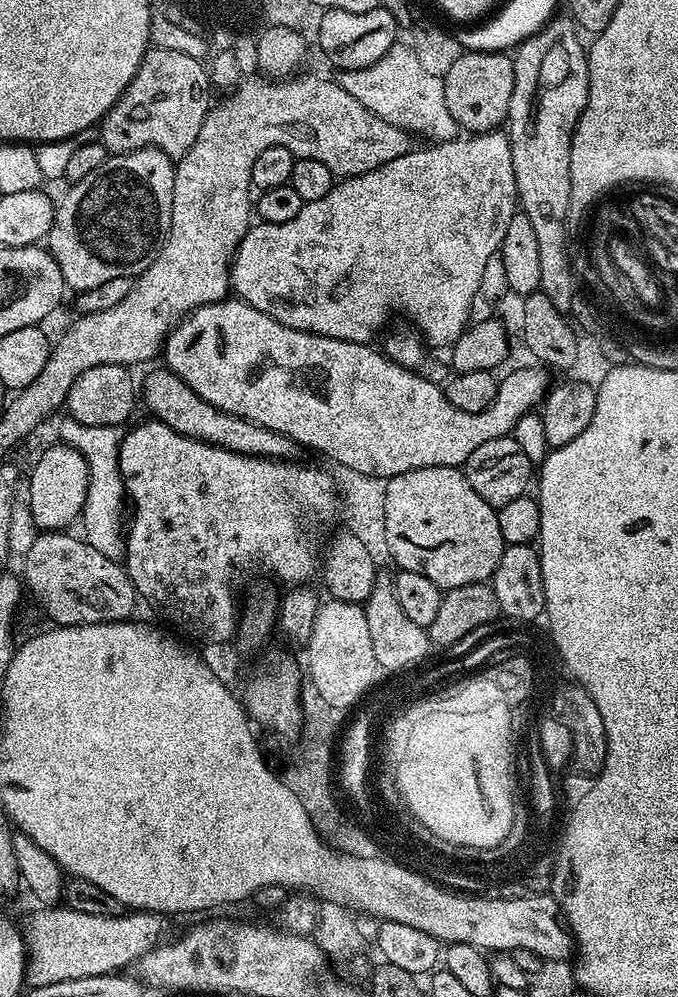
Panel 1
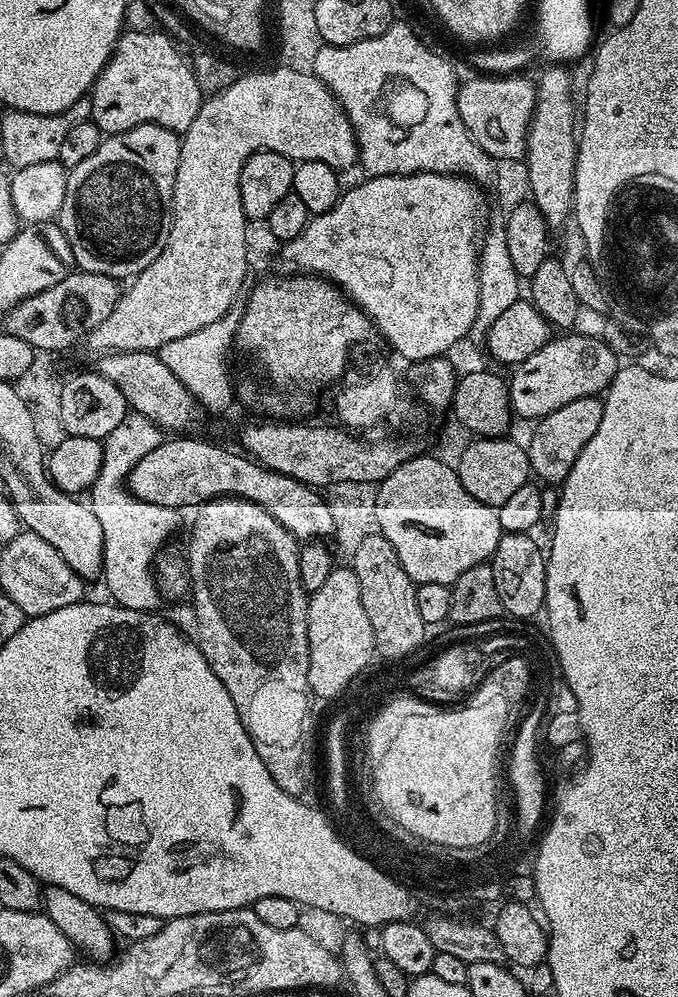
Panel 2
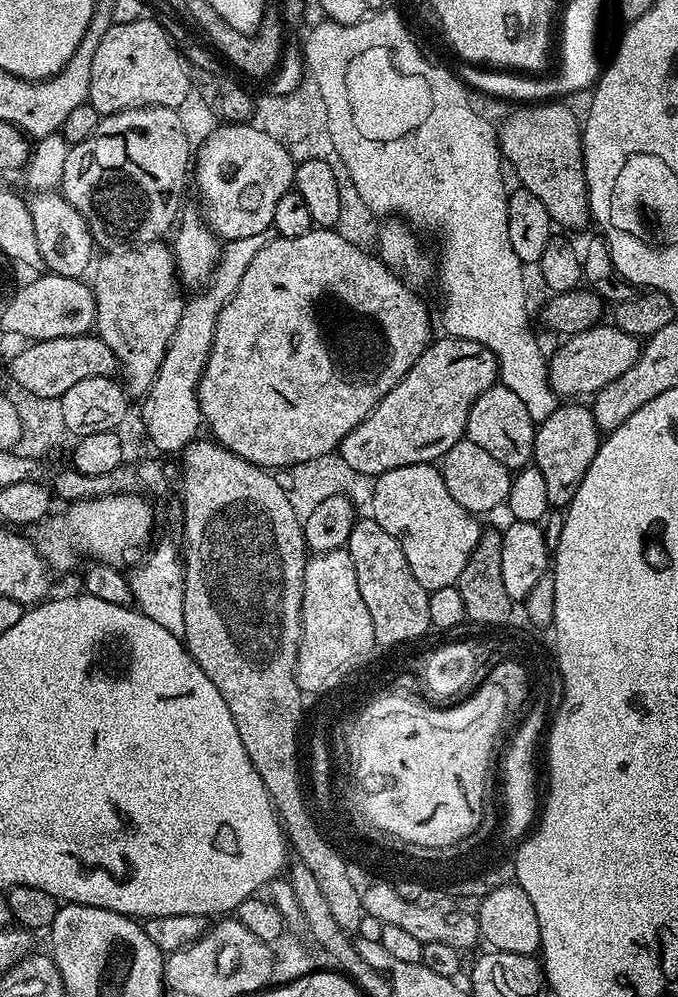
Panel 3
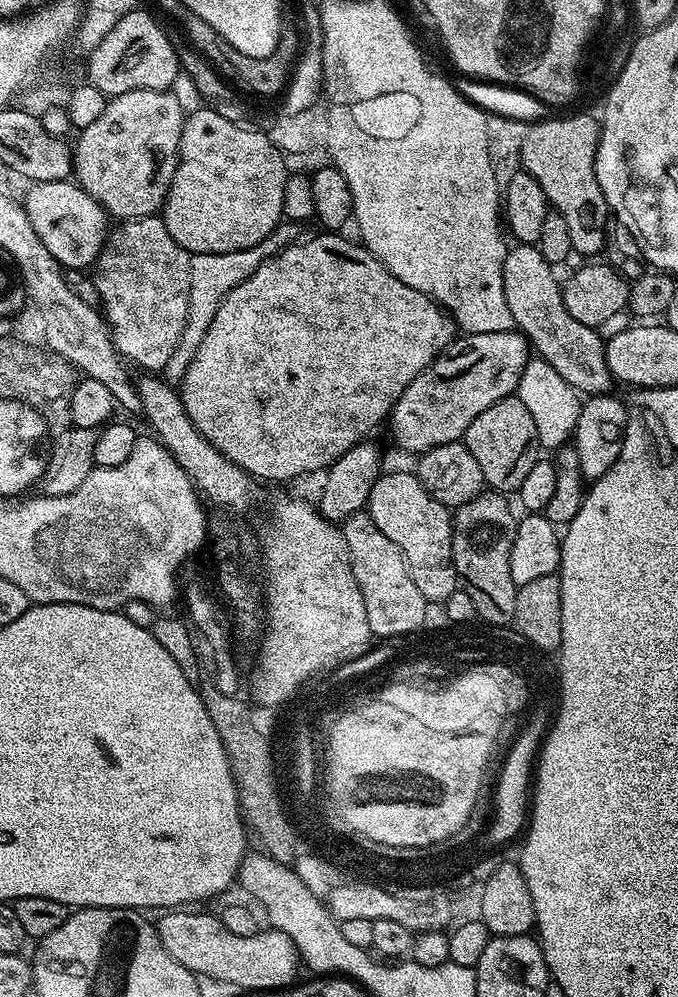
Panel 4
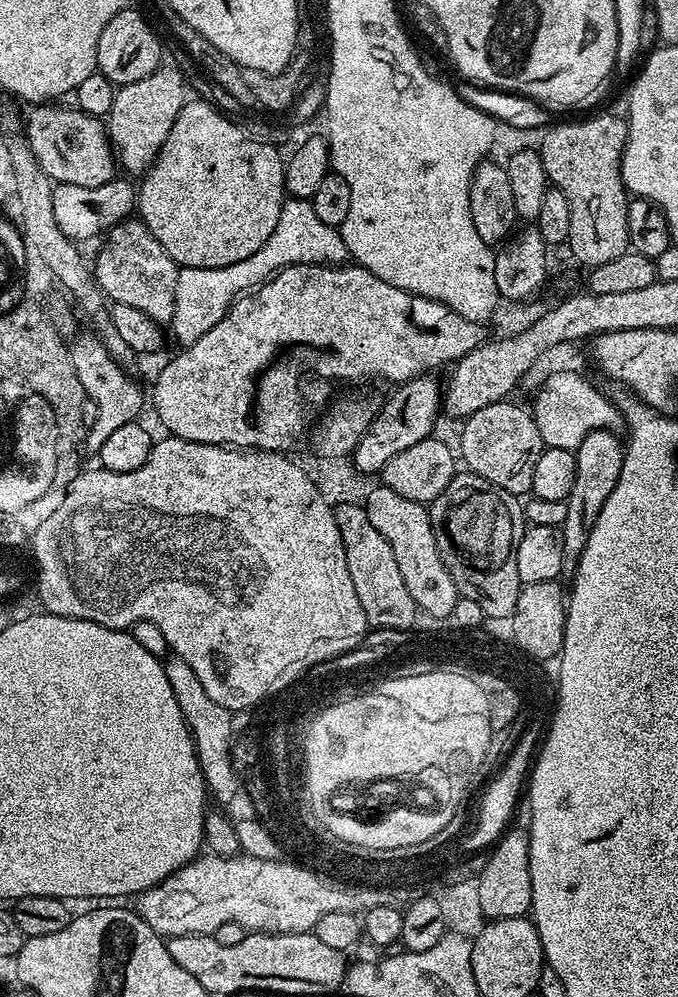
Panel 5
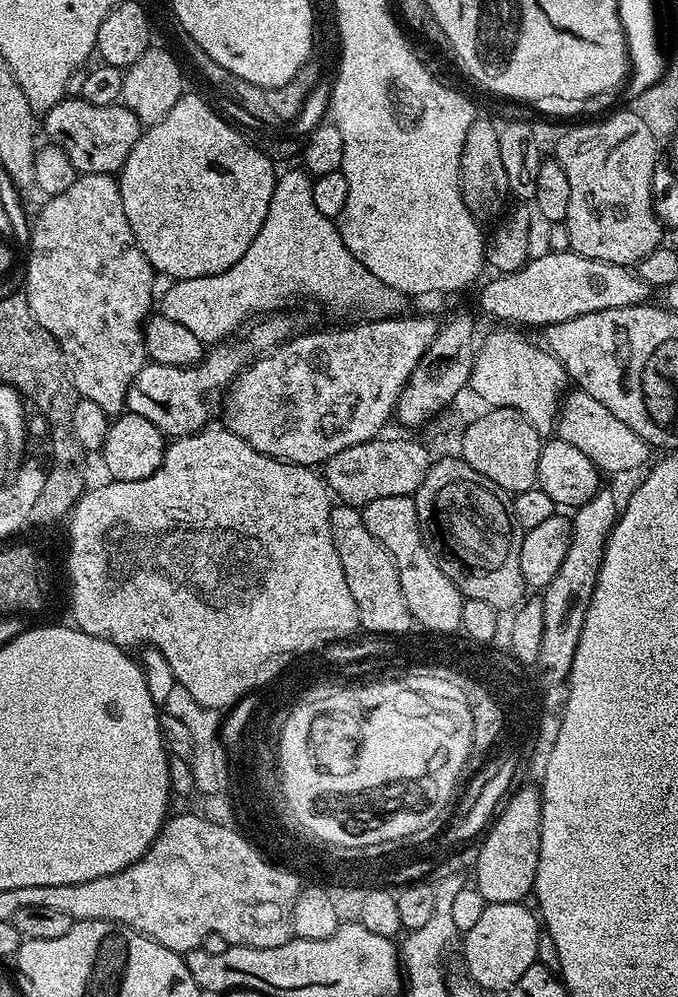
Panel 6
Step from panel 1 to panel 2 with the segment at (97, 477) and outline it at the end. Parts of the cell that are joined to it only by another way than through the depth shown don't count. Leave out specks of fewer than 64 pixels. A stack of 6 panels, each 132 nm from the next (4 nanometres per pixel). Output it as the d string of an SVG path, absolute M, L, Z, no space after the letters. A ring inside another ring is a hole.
M129 410L122 418L122 422L118 422L118 426L114 426L114 430L110 430L110 434L102 441L104 449L102 450L101 470L90 489L90 497L92 496L90 506L102 526L102 538L104 539L102 581L104 580L109 594L112 595L109 597L115 603L122 608L139 612L155 613L156 607L162 603L154 571L154 565L158 559L156 551L163 546L164 539L179 526L181 513L174 508L163 508L154 506L150 502L142 502L136 495L128 491L126 481L130 470L134 470L134 466L138 466L138 462L142 462L142 458L146 458L146 454L150 454L150 450L155 450L164 439L166 439L165 433L154 422L150 422L150 418Z

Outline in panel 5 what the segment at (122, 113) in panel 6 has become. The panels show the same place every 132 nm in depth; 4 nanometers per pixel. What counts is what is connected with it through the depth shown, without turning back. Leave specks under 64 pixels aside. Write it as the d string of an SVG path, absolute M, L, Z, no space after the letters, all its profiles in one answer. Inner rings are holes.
M52 102L41 103L31 111L26 139L34 158L51 181L97 190L113 183L112 175L118 172L118 161L101 117L91 116L80 109L64 109Z

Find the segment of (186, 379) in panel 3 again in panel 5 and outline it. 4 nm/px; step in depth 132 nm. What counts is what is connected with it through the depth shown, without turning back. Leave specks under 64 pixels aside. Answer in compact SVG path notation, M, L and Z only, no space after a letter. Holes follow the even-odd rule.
M295 198L285 199L282 210L278 214L278 226L274 226L274 231L270 233L270 238L266 238L266 242L262 242L262 246L258 250L254 250L254 254L250 254L250 258L242 258L242 262L234 262L234 266L222 266L221 268L180 268L177 274L177 286L174 288L174 314L170 323L170 332L176 335L177 345L187 346L198 342L198 338L202 338L202 334L206 334L206 330L214 330L214 326L218 326L218 322L222 322L222 318L227 314L229 306L238 299L241 294L251 292L254 288L259 288L261 284L265 283L273 276L273 274L280 271L281 268L289 268L295 264L331 264L339 266L349 259L346 246L342 242L339 231L334 226L326 226L326 222L321 222L318 214L314 214L314 206L311 200L297 200Z

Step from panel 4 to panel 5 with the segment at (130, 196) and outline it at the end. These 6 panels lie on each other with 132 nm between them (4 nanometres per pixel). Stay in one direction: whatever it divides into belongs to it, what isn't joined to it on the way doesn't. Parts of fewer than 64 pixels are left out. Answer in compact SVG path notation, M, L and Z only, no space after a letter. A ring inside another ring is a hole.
M175 66L158 67L146 74L146 78L138 78L138 82L117 87L114 106L110 106L110 114L106 117L106 127L123 171L125 168L128 172L143 174L152 167L156 155L162 150L162 142L166 142L166 134L170 134L170 126L174 126L174 118L178 118L189 96L189 85Z

